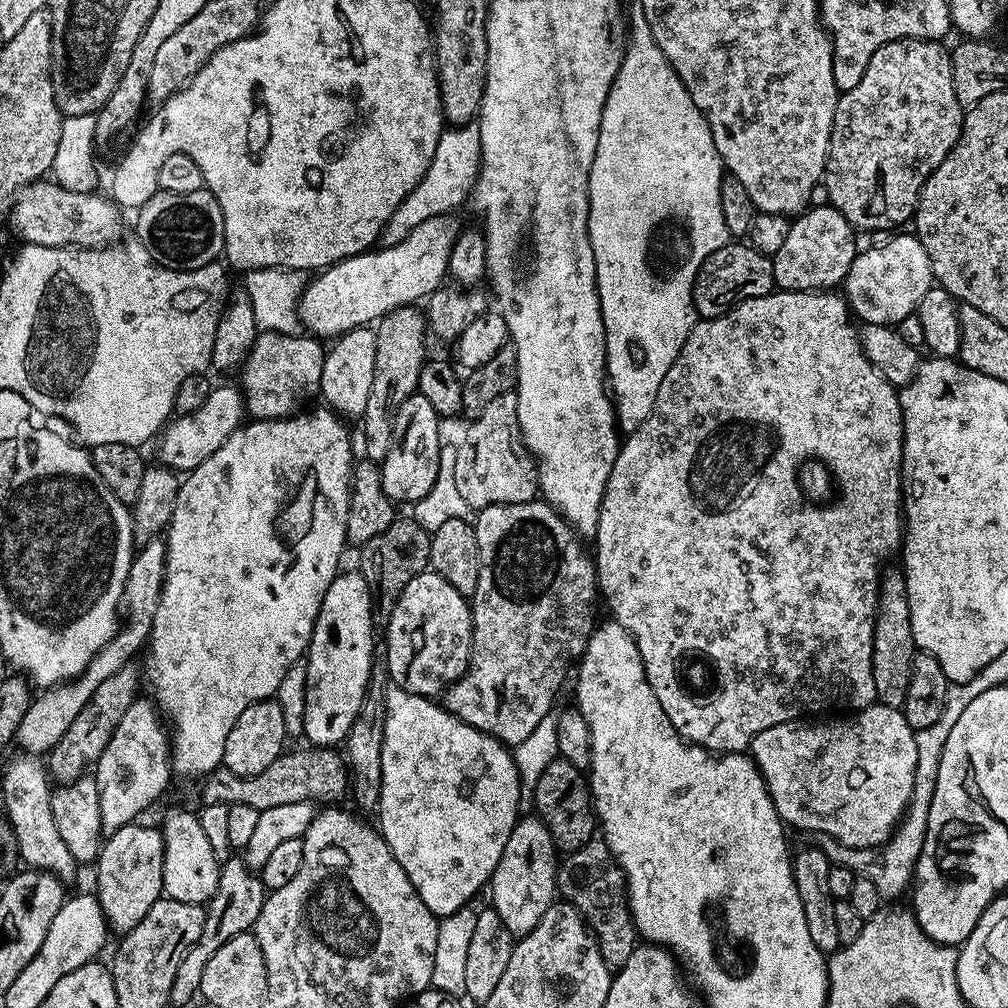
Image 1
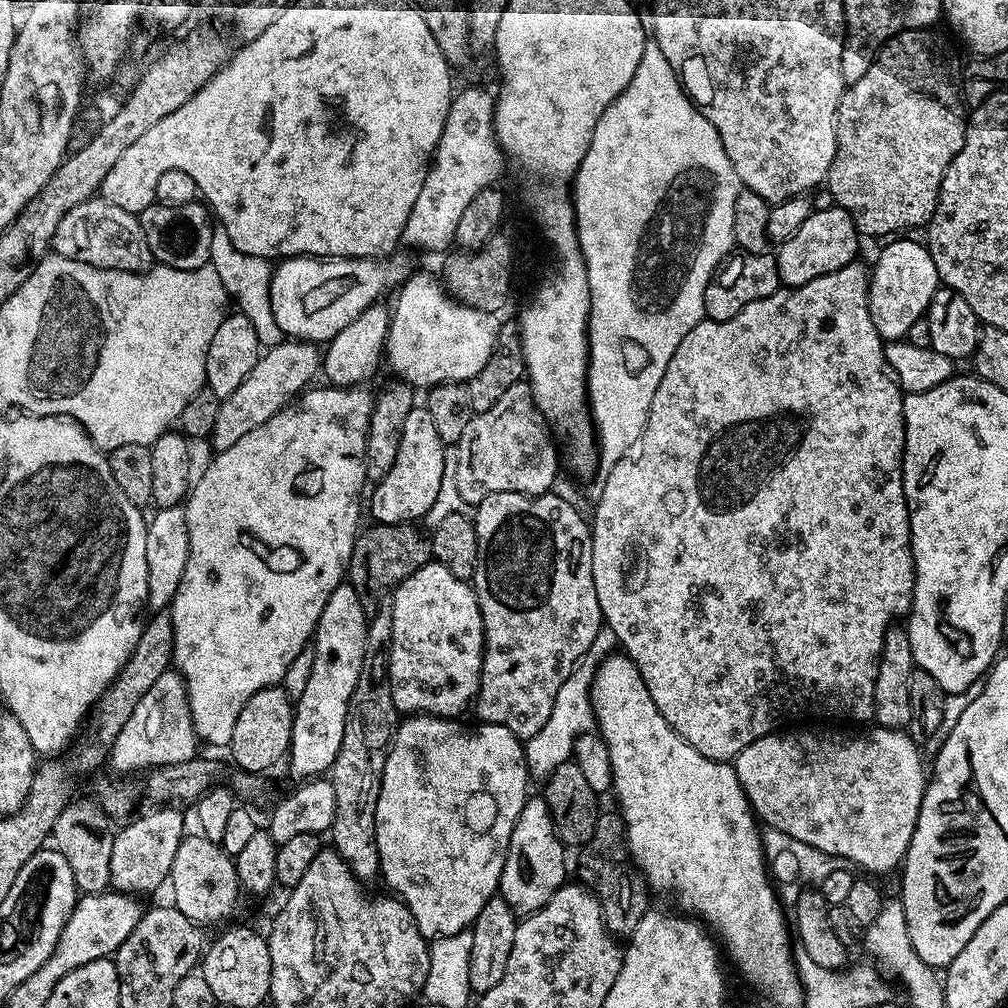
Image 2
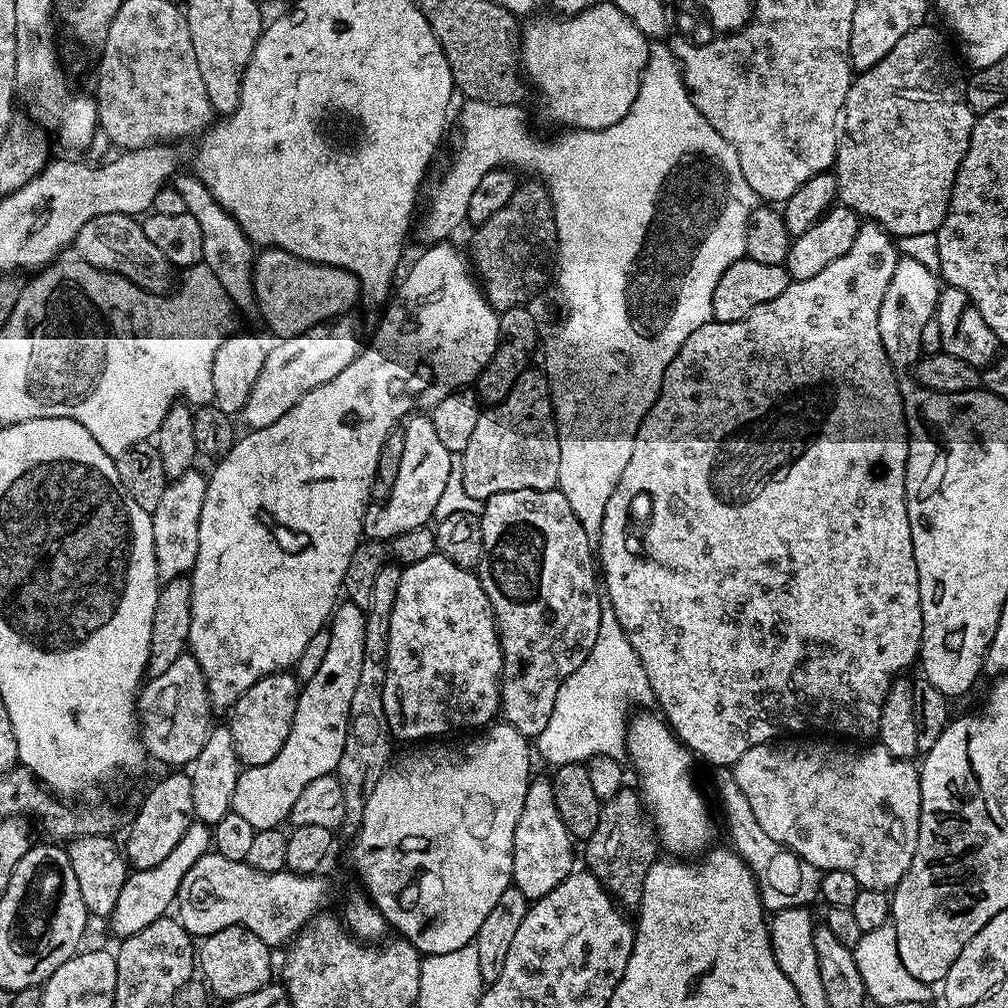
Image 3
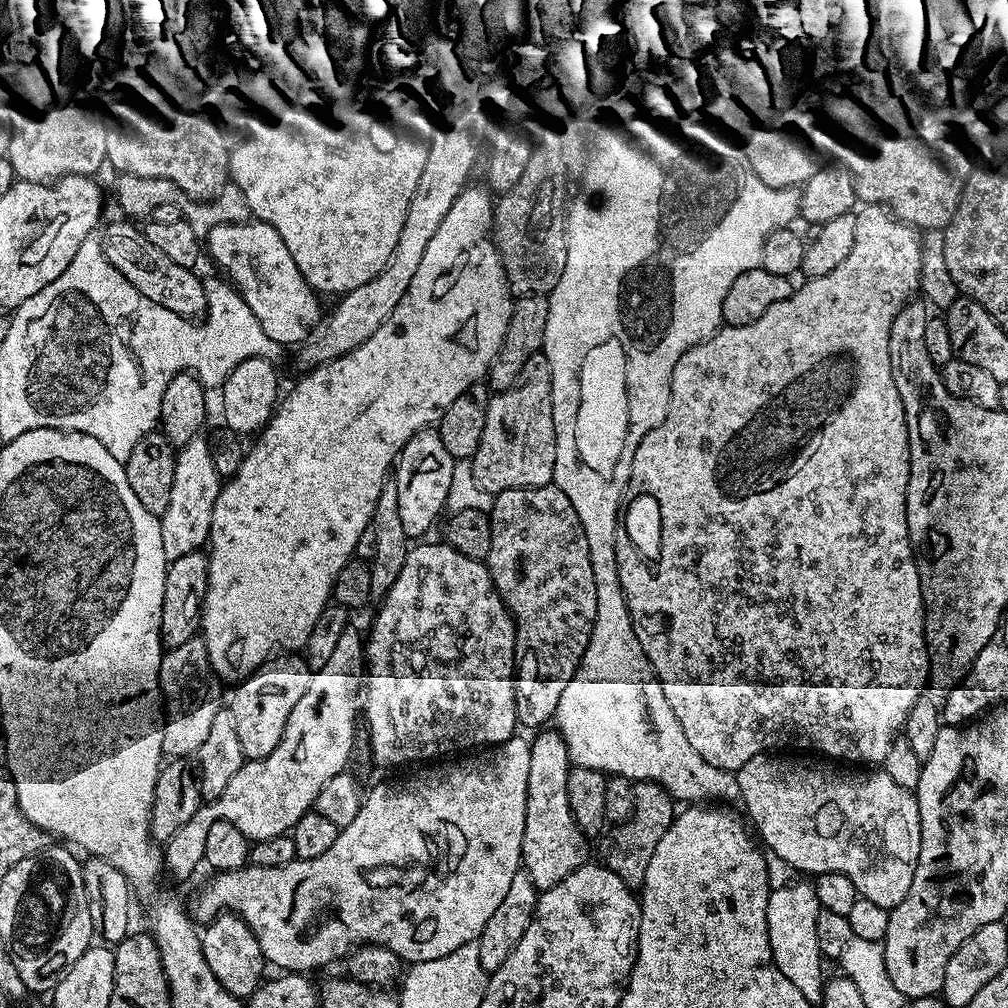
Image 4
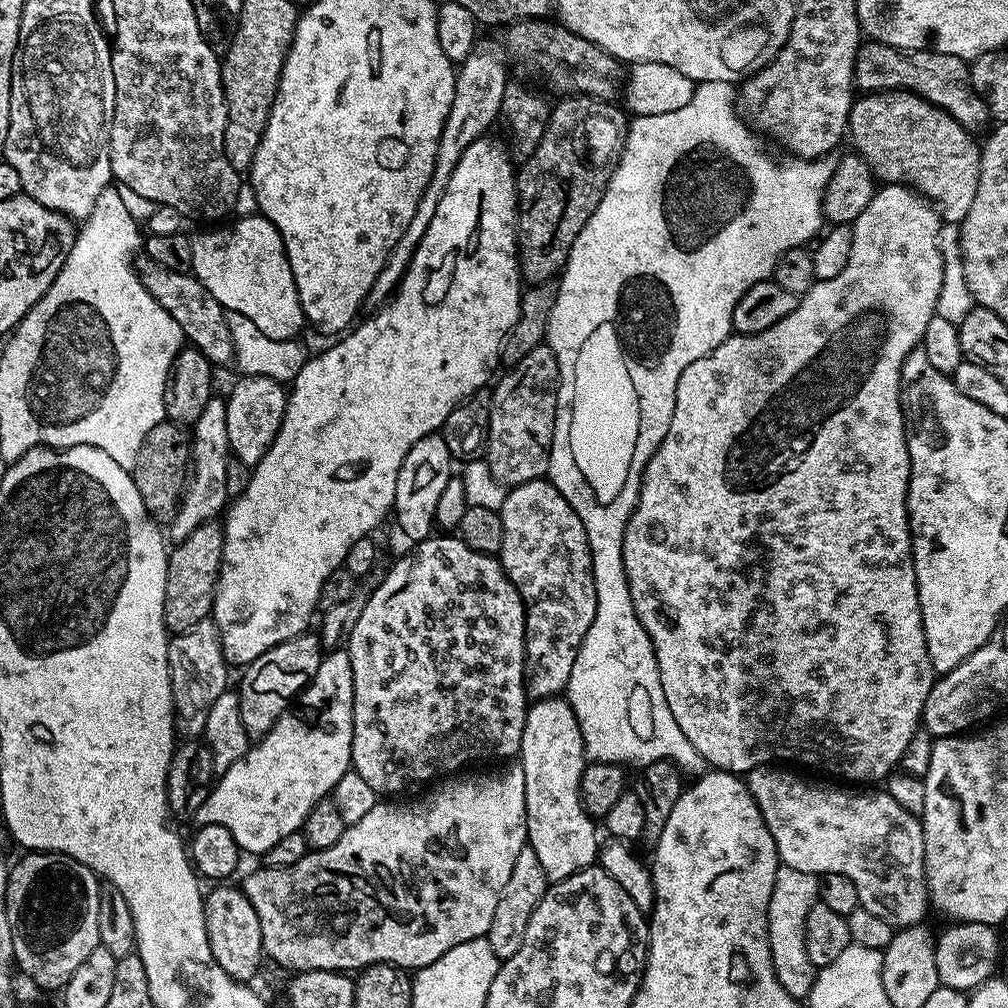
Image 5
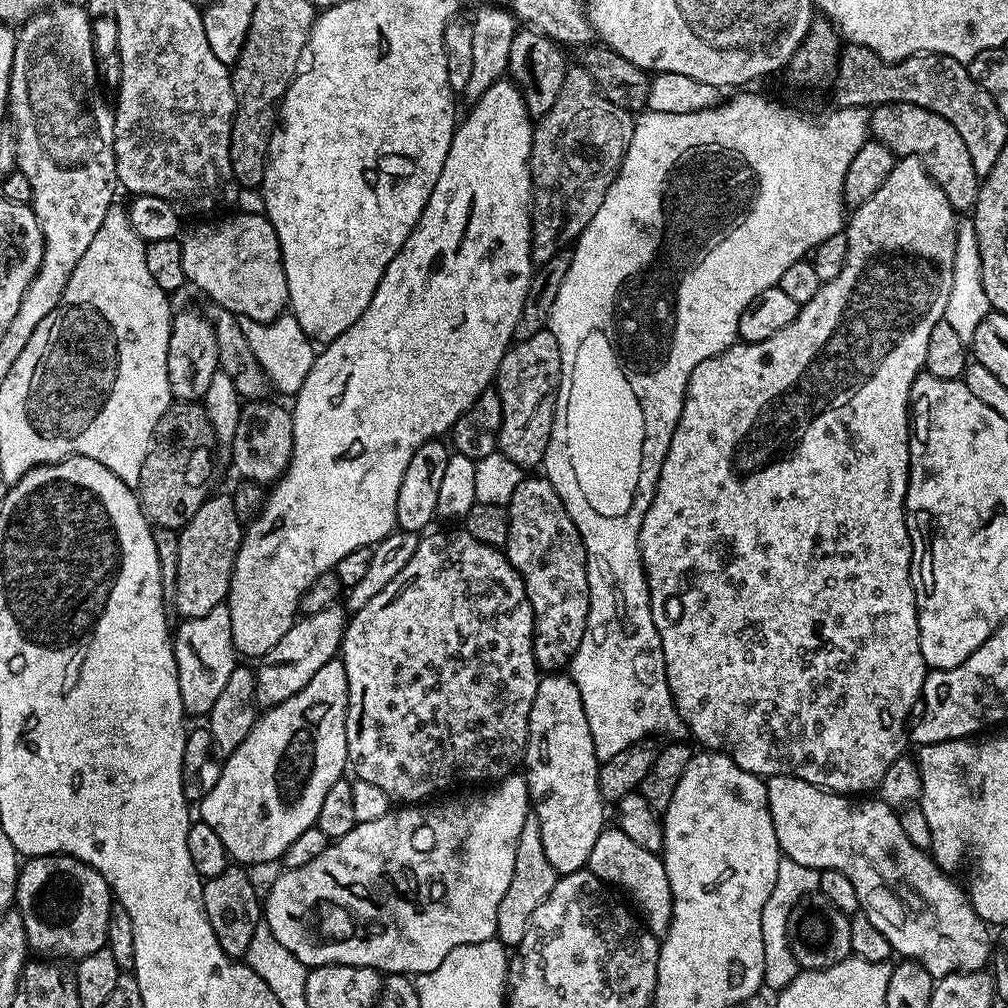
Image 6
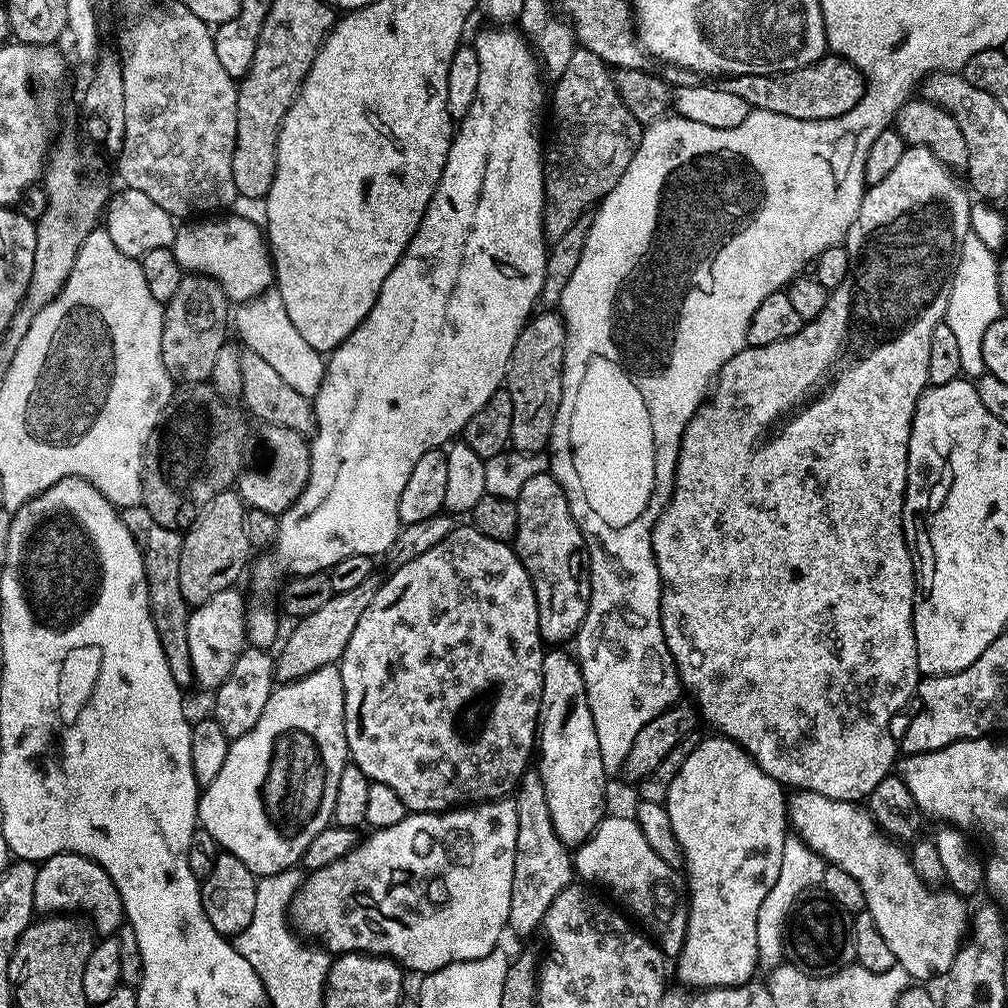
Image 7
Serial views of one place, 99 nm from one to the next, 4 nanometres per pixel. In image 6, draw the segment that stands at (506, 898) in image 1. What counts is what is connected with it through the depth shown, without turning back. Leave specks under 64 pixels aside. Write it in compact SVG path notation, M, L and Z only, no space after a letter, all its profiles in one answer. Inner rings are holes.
M563 671L541 675L540 685L534 694L534 706L530 706L528 751L524 754L524 764L528 768L526 779L530 808L540 823L542 846L550 866L554 866L560 876L579 872L587 865L590 850L594 850L598 834L602 834L606 827L606 801L598 790L601 763L594 750L594 738L590 738L590 722L586 722L586 706L582 706L582 694L571 675Z

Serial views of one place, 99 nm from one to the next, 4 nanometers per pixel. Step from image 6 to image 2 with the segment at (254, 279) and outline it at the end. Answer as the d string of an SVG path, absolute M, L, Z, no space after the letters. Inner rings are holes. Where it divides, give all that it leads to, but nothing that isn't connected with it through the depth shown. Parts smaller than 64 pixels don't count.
M400 254L367 260L289 256L275 265L270 310L274 310L274 322L278 322L285 337L301 342L329 342L367 307L381 303L391 288L399 289L409 276L408 264Z

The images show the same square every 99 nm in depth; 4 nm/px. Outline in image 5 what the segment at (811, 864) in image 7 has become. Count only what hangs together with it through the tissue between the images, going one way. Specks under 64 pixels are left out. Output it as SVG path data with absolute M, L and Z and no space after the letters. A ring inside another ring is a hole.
M785 864L780 865L774 878L774 894L770 894L768 941L776 974L786 986L791 985L791 980L797 980L800 984L805 983L804 985L809 983L813 967L806 954L804 923L806 922L806 914L810 914L810 906L818 903L819 898L820 881L817 873L794 870Z

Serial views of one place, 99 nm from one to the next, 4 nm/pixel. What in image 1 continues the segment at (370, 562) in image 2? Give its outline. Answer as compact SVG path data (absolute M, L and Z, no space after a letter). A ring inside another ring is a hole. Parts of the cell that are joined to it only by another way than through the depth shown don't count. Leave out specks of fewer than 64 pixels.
M397 518L392 521L382 534L370 538L360 549L358 570L366 578L366 586L372 595L372 626L376 630L387 629L390 618L394 614L394 606L398 606L398 598L402 590L418 574L426 571L430 564L430 533L414 518Z

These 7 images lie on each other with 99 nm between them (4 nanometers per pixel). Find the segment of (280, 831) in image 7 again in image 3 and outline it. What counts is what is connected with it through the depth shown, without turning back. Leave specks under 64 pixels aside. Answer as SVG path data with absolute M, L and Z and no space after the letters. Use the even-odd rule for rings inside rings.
M347 602L337 603L327 625L330 648L326 650L326 658L314 673L314 678L303 681L286 746L278 750L278 758L274 758L274 762L241 771L234 786L232 811L242 814L250 826L258 830L281 827L288 820L298 794L302 794L314 778L335 773L342 758L342 746L346 746L350 698L354 698L358 673L362 670L365 615L365 609Z

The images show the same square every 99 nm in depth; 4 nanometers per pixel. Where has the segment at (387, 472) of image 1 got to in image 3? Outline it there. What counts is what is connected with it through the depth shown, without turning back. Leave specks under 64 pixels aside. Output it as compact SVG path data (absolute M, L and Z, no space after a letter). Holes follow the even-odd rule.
M413 414L407 417L402 431L402 463L398 465L398 478L394 478L394 490L390 490L388 499L383 503L369 503L364 511L363 539L368 542L387 542L398 534L425 527L428 519L431 521L435 517L438 498L442 498L442 490L446 490L446 481L450 479L454 456L438 439L431 415Z

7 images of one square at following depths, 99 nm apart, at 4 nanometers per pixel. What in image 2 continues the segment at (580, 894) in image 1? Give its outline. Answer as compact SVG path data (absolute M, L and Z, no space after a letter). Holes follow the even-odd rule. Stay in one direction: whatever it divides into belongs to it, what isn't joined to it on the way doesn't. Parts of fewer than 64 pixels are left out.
M601 811L594 834L578 852L576 872L579 883L596 895L600 903L604 925L617 938L627 938L638 930L638 922L647 914L650 901L650 889L639 867L632 863L628 853L628 837L624 826L624 817L619 811Z

